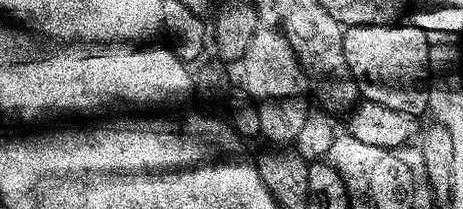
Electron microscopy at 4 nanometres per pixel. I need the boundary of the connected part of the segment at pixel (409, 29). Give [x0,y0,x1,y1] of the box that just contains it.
[342,22,428,117]

